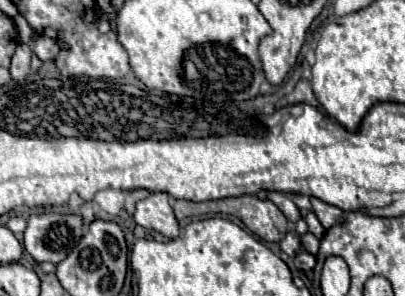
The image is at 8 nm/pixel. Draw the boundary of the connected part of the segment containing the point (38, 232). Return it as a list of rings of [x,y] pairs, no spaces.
[[[42,212],[28,220],[24,248],[36,262],[62,262],[84,236],[84,222],[78,214]]]

